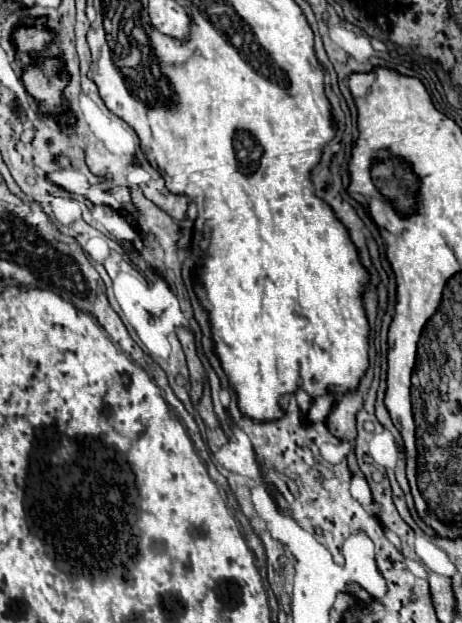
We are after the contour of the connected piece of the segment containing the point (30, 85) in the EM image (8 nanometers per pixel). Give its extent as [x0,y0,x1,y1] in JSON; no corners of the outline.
[21,61,65,115]

